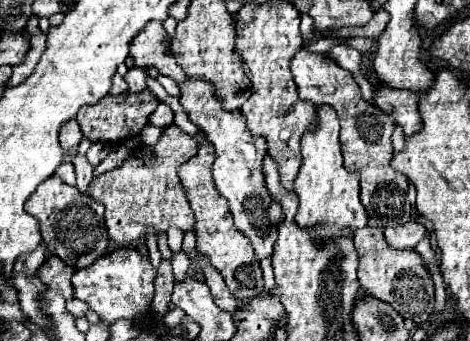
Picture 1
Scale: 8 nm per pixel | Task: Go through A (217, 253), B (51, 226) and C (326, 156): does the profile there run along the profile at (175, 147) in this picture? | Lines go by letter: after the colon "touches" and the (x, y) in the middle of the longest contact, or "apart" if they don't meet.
A: touches (183, 185)
B: touches (104, 216)
C: apart

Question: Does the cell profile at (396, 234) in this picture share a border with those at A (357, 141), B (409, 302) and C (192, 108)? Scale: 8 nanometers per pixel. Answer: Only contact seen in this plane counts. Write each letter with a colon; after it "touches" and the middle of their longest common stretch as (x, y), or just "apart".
A: touches (397, 224)
B: touches (393, 247)
C: apart

